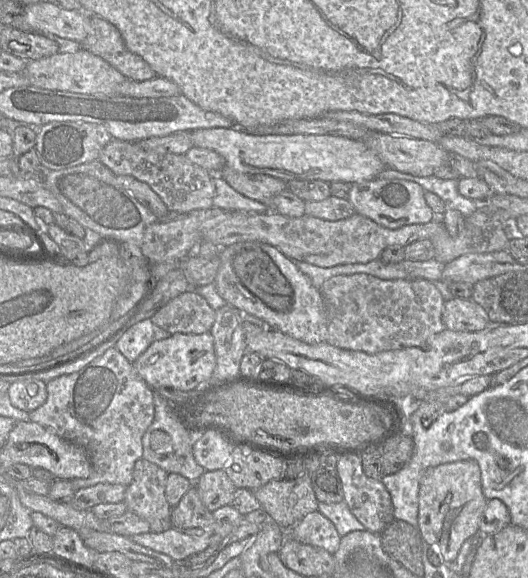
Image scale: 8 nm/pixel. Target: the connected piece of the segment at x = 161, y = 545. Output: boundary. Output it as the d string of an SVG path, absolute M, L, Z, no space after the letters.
M214 522L207 528L198 529L199 532L187 535L176 528L161 533L142 533L129 538L149 549L164 553L176 562L184 562L190 555L205 550L212 544L220 544L237 526L227 523Z

